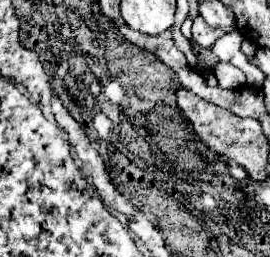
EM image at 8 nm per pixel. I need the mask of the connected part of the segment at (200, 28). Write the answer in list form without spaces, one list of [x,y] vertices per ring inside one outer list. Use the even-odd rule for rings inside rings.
[[[197,16],[193,20],[193,42],[197,42],[199,46],[213,46],[213,42],[221,36],[221,30],[219,28],[211,28],[201,16]]]

